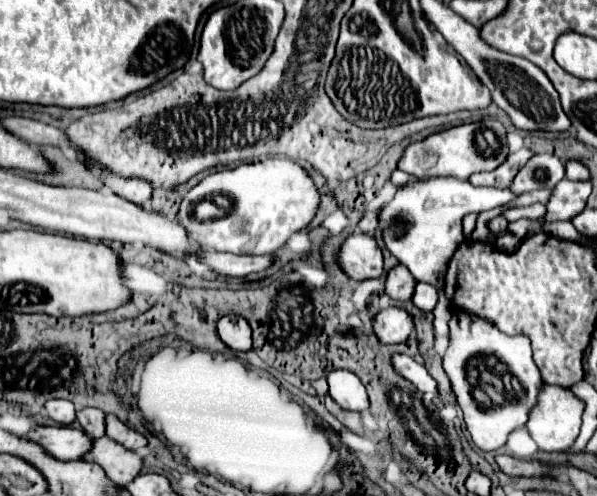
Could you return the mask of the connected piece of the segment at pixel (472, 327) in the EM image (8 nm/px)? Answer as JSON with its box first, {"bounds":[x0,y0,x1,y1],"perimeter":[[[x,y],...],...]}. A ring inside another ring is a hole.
{"bounds":[443,310,543,452],"perimeter":[[[453,310],[453,316],[449,320],[449,328],[451,328],[451,344],[449,344],[449,348],[443,356],[445,374],[451,382],[451,390],[457,398],[457,404],[463,410],[467,432],[471,436],[473,444],[483,452],[495,452],[501,446],[505,446],[505,442],[507,442],[507,438],[513,430],[527,424],[529,412],[533,410],[533,406],[537,402],[537,396],[539,396],[539,386],[543,386],[539,368],[535,366],[535,362],[531,358],[529,338],[507,336],[501,330],[497,330],[491,322],[485,322],[481,318],[475,318],[471,314],[457,312],[457,310]],[[489,354],[493,354],[507,368],[505,400],[503,400],[501,406],[491,406],[491,408],[483,410],[483,408],[477,406],[477,402],[473,398],[469,398],[469,382],[467,382],[467,370],[465,368],[467,368],[467,362],[471,358],[489,356]],[[473,408],[477,408],[477,412],[471,412]]]}

